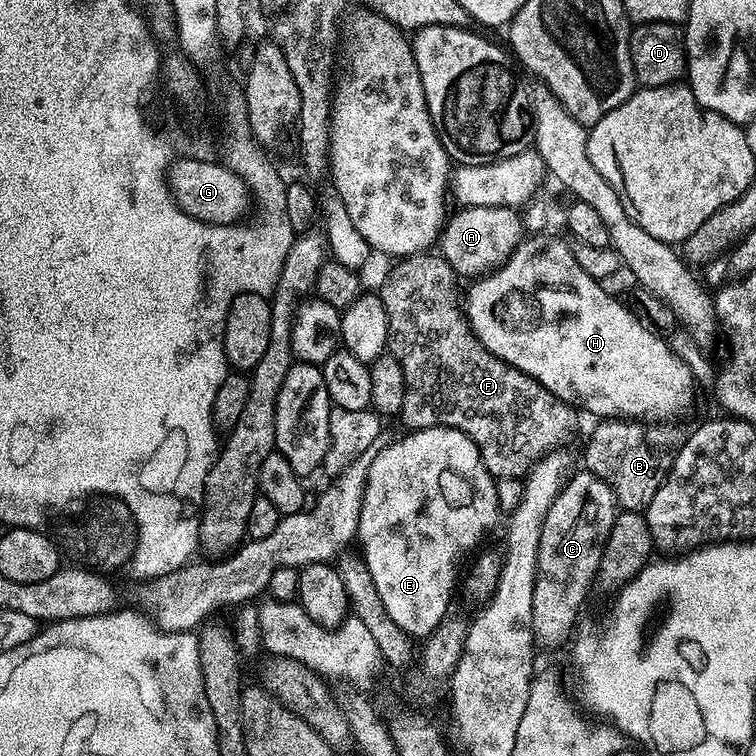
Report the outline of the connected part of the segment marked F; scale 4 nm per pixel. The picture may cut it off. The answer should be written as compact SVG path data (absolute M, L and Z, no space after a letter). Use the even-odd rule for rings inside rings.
M417 254L414 256L405 256L392 268L392 273L384 280L384 285L378 289L380 301L386 306L386 318L388 319L388 346L387 351L394 357L398 358L398 366L402 366L402 374L406 377L406 396L402 398L402 410L399 419L404 420L406 428L415 430L418 428L457 428L462 430L476 443L480 451L482 462L488 466L488 473L494 478L514 479L523 478L528 475L528 471L536 461L541 460L543 456L547 456L549 452L555 452L561 447L560 444L572 431L576 428L577 409L569 406L565 400L560 400L554 394L550 394L550 390L546 390L546 386L539 384L534 378L530 378L530 374L522 374L522 370L518 370L514 366L510 366L506 362L502 362L494 354L490 354L482 346L482 342L478 342L478 338L472 335L472 327L468 325L468 321L462 311L462 300L456 296L456 283L458 277L456 271L444 261L444 257L439 254Z

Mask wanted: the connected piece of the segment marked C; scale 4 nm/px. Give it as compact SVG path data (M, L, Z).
M580 470L554 498L542 522L532 606L532 639L544 648L556 648L573 635L572 627L588 596L592 579L597 579L618 505L610 485L590 471Z

